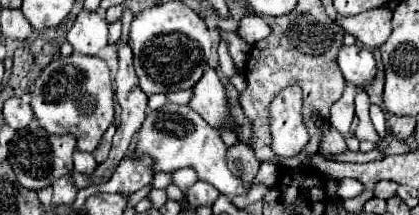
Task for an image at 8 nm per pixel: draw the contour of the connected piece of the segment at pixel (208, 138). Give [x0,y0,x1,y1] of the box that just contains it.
[135,104,249,198]

